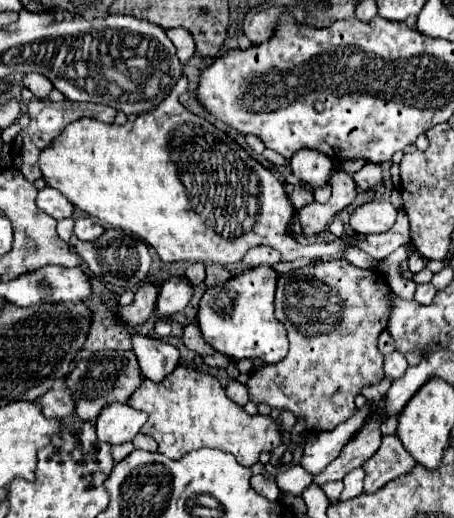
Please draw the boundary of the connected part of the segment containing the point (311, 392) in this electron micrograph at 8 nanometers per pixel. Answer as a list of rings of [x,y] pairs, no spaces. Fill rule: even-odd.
[[[338,258],[338,260],[330,260],[330,262],[318,262],[318,264],[312,264],[312,266],[304,266],[304,268],[298,268],[298,270],[290,270],[286,274],[282,274],[278,278],[278,290],[276,290],[276,318],[284,324],[286,332],[288,332],[288,338],[290,338],[290,352],[288,356],[278,362],[278,364],[268,364],[262,374],[260,370],[250,374],[248,378],[248,396],[254,404],[268,404],[272,410],[288,410],[296,416],[296,420],[302,420],[304,426],[306,426],[306,432],[330,432],[334,430],[340,422],[346,422],[354,412],[356,412],[356,406],[354,406],[354,398],[358,396],[358,392],[364,388],[364,386],[370,386],[370,384],[378,384],[382,378],[384,378],[384,370],[382,370],[382,364],[384,364],[384,356],[378,352],[376,344],[378,344],[378,336],[380,332],[386,328],[386,322],[388,322],[388,314],[390,314],[390,286],[388,282],[374,270],[360,270],[356,266],[352,266],[348,260],[344,258]]]

